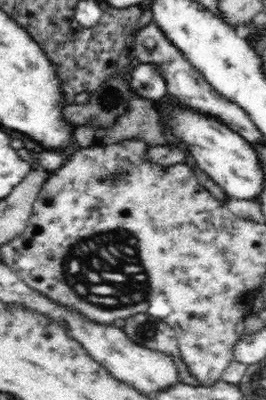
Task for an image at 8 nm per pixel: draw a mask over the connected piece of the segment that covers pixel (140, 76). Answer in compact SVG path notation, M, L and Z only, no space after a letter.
M140 63L132 68L132 80L130 80L129 91L138 94L145 99L156 102L167 94L166 83L158 67L150 63Z

